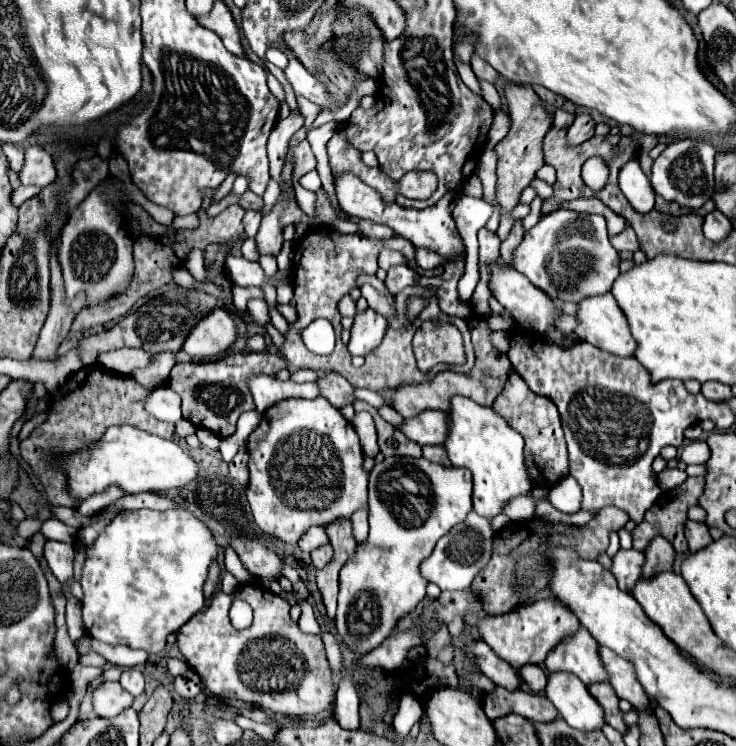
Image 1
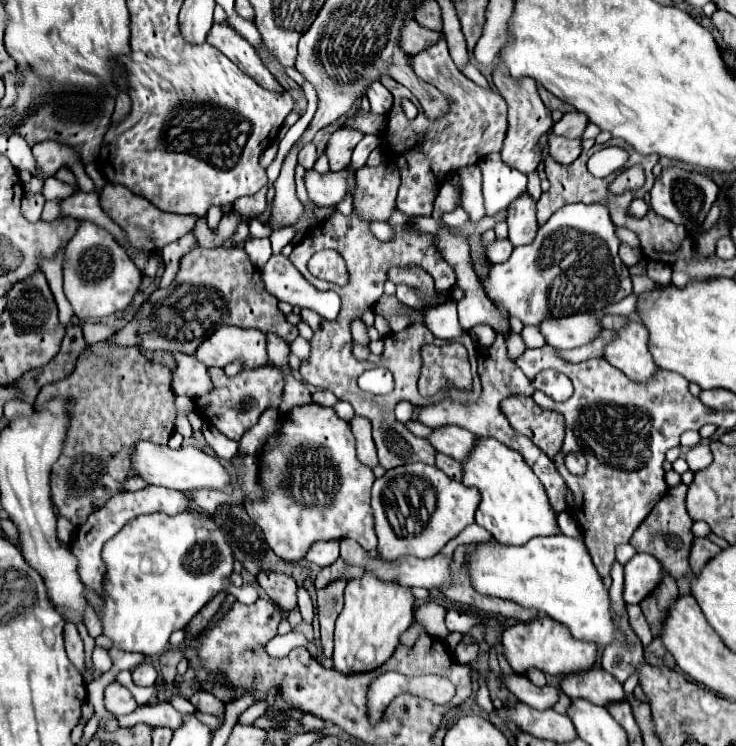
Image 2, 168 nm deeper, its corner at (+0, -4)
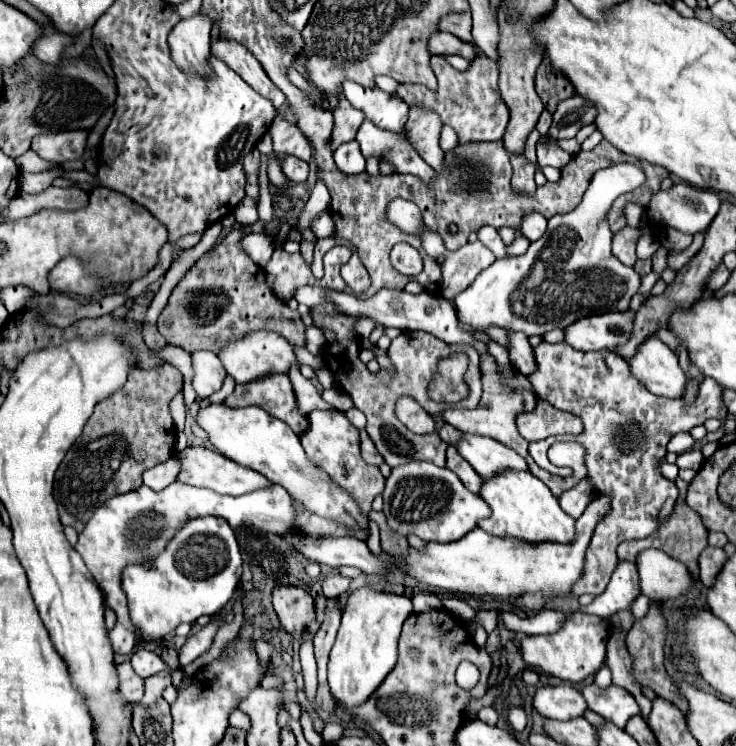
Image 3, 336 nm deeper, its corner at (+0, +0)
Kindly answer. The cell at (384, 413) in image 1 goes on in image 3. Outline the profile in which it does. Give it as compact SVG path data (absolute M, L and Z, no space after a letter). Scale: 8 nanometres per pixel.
M442 425L442 427L438 429L438 435L440 435L448 445L456 445L456 441L458 441L458 437L460 437L460 431L456 431L456 429L450 427L450 425Z

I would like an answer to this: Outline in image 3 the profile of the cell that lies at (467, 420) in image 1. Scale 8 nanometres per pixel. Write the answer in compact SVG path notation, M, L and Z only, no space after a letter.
M502 469L492 477L484 477L484 483L480 487L480 497L490 505L492 515L478 521L478 527L482 527L492 535L510 535L532 543L546 539L568 543L574 537L574 519L562 511L552 491L530 471Z

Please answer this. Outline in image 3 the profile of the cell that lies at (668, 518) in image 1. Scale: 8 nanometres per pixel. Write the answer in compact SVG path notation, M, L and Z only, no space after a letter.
M680 477L676 479L676 487L680 491L678 495L678 501L674 505L674 511L672 515L660 523L660 527L646 539L638 539L638 541L624 541L620 547L618 547L618 557L620 559L630 559L634 561L636 555L646 549L646 547L656 547L656 549L662 549L664 553L668 553L672 559L684 563L688 567L688 573L692 579L698 579L698 555L700 555L700 549L704 549L704 545L708 543L706 537L708 537L708 529L704 527L704 523L700 521L700 515L698 513L692 513L692 509L688 509L688 505L684 503L684 497L686 497L686 489L688 489L688 483L682 481Z

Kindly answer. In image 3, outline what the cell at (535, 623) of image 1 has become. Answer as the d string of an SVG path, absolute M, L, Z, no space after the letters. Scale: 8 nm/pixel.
M576 611L572 617L568 617L562 623L562 627L556 633L524 637L520 643L520 653L522 659L532 667L538 667L544 673L554 675L562 681L580 683L586 677L594 675L604 665L606 639L608 639L608 629L600 617Z

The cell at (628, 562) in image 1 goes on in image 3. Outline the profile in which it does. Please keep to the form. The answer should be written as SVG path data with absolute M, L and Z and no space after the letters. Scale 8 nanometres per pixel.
M644 549L636 559L636 567L640 593L652 601L680 597L692 587L688 569L660 549Z

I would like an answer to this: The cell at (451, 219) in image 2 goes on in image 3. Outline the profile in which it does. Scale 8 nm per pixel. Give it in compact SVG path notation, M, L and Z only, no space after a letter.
M364 121L362 127L358 129L356 141L360 143L360 149L364 157L378 155L380 159L392 161L396 165L398 173L410 173L420 177L424 183L434 181L436 173L434 169L416 153L416 149L408 143L406 135L396 137L396 133L388 133L380 127L376 127L372 121Z

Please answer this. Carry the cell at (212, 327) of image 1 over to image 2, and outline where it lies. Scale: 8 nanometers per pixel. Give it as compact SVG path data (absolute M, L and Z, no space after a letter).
M222 325L198 347L196 357L208 367L220 369L232 361L240 361L244 371L264 367L268 365L266 333L258 329Z

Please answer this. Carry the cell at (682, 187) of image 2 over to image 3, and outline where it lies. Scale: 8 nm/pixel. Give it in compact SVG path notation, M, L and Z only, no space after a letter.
M680 181L680 183L674 183L670 189L660 189L658 193L654 193L654 197L648 203L648 221L658 223L660 227L674 227L678 231L694 235L698 231L708 229L718 209L720 209L720 199L714 191L700 189Z

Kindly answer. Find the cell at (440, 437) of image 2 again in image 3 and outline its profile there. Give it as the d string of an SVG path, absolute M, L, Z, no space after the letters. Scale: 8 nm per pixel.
M462 433L456 451L472 465L480 477L488 477L500 469L528 469L526 461L506 445L474 433Z

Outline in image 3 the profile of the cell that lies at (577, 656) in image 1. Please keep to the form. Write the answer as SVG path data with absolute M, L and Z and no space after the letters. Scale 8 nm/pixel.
M590 683L590 685L582 687L580 693L584 695L588 709L596 711L598 715L612 721L618 727L624 727L626 721L632 715L638 715L638 711L640 711L636 701L632 699L632 695L616 685L610 685L608 689L600 689L598 685Z

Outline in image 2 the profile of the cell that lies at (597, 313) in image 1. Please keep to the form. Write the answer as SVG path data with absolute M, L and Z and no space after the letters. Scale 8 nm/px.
M630 321L628 327L618 333L618 339L606 347L604 359L636 383L646 383L648 377L654 377L658 371L648 351L648 329L634 321Z

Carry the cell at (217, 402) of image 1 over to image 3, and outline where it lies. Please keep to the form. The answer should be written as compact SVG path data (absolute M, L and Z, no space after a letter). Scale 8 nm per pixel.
M282 373L266 375L244 385L237 384L234 393L224 401L224 405L232 409L258 405L270 415L288 423L296 433L302 433L308 425L306 415L296 413L292 385L288 381L288 375Z

